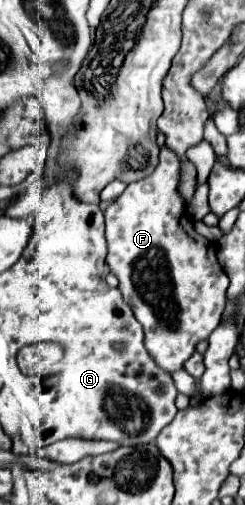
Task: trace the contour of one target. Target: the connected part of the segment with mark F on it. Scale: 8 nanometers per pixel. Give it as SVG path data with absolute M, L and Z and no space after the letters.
M169 145L161 147L157 169L135 183L129 183L121 197L105 209L105 237L107 237L107 265L111 273L119 279L119 291L125 303L133 309L135 317L145 331L145 347L149 355L163 367L167 373L173 373L183 367L183 363L193 355L195 345L201 339L207 339L211 331L219 325L225 309L225 291L229 287L229 277L217 261L217 247L209 239L201 237L193 221L187 217L185 201L179 193L183 161L173 153Z

